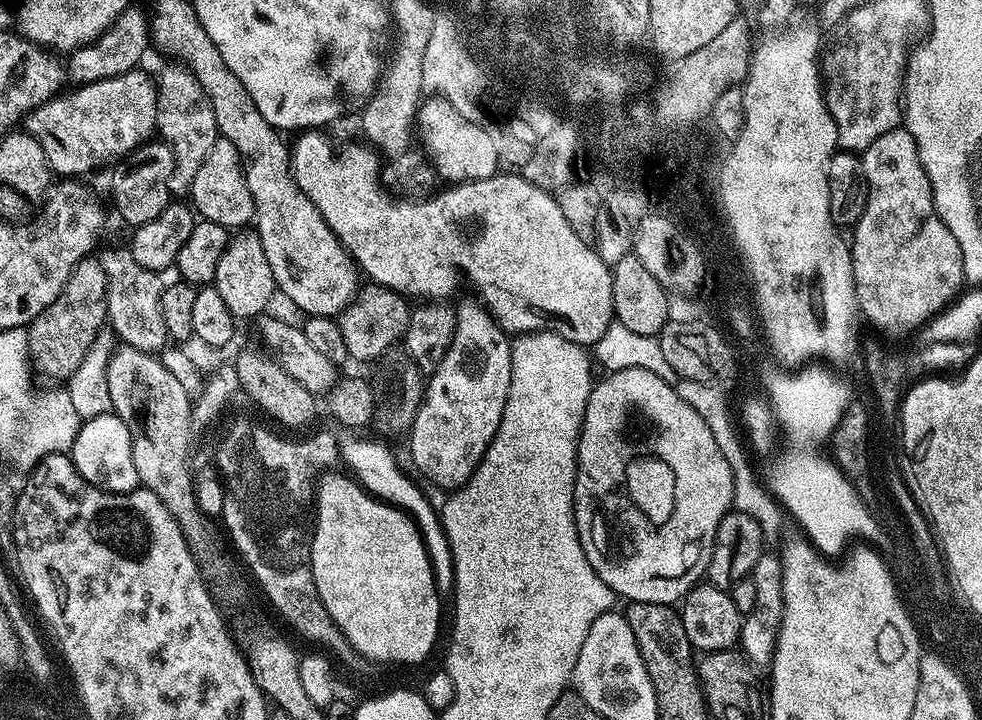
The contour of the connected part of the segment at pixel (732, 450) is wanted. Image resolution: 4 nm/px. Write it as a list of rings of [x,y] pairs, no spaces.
[[[681,379],[675,381],[674,387],[678,398],[682,398],[682,402],[686,402],[686,406],[694,409],[704,419],[706,426],[710,426],[710,434],[714,434],[714,442],[718,442],[718,450],[722,450],[722,454],[730,466],[732,471],[732,503],[735,511],[742,514],[750,514],[750,518],[754,518],[754,522],[758,522],[765,541],[772,542],[772,540],[778,539],[780,531],[784,528],[786,512],[769,489],[763,483],[760,485],[756,481],[756,476],[752,473],[752,468],[748,465],[747,458],[744,457],[745,445],[740,445],[740,440],[736,437],[735,430],[732,429],[732,420],[728,417],[728,408],[724,405],[724,400],[720,397],[719,390],[716,389],[719,387]]]

